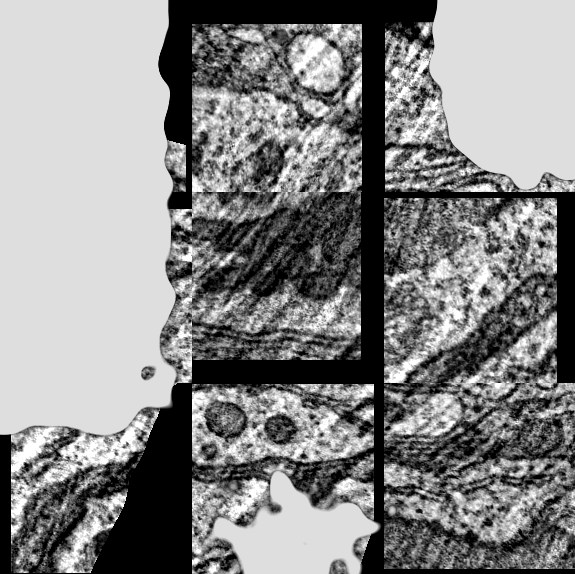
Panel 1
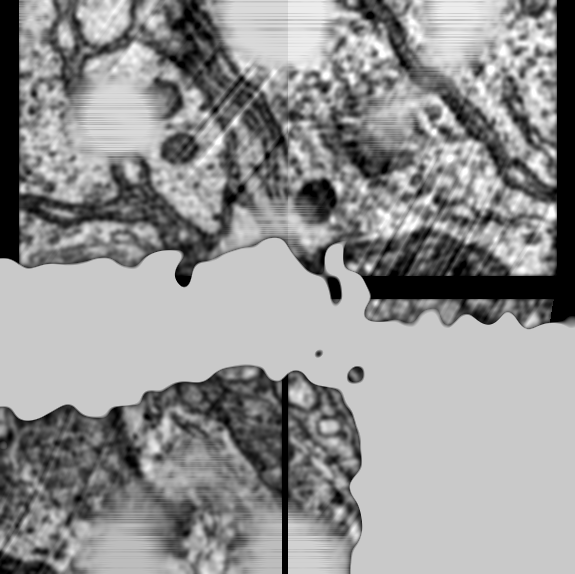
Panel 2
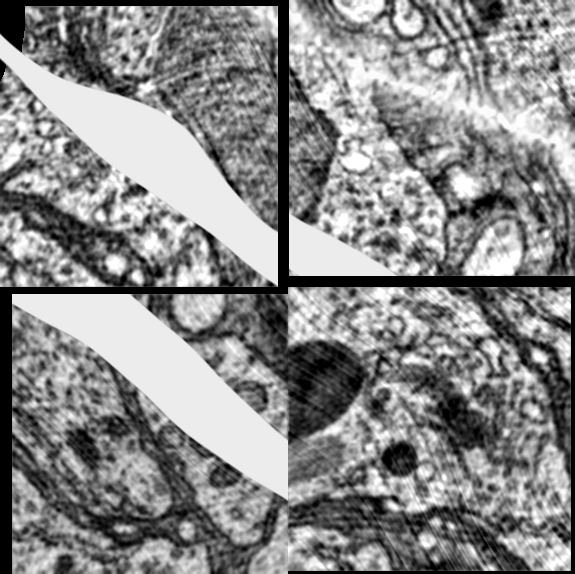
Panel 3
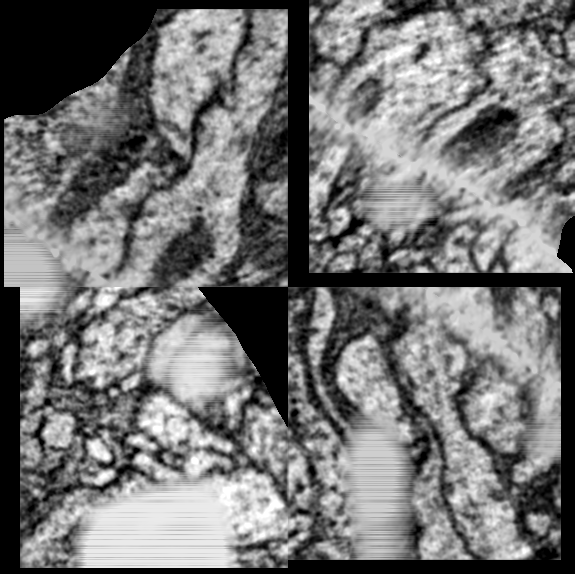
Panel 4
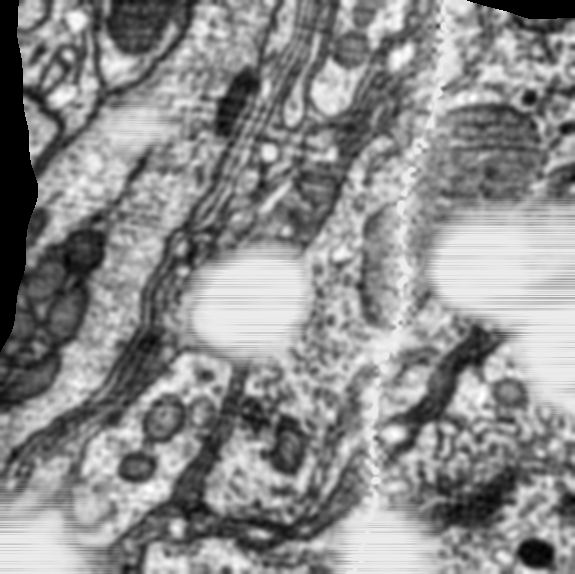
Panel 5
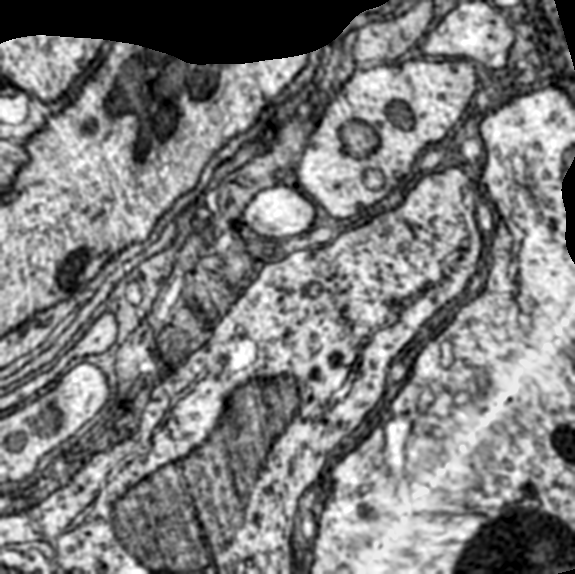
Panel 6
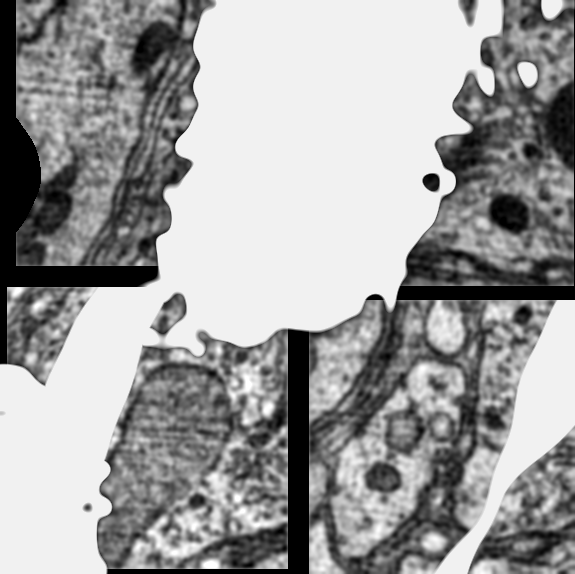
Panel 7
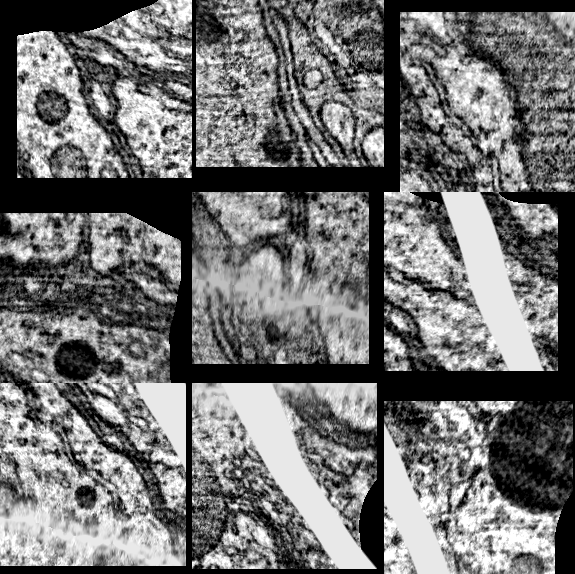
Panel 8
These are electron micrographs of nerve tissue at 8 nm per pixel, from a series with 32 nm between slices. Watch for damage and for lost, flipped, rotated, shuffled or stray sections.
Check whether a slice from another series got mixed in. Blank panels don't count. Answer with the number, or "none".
4

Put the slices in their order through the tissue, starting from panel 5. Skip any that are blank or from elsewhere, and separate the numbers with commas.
5, 3, 7, 6, 8, 1, 2

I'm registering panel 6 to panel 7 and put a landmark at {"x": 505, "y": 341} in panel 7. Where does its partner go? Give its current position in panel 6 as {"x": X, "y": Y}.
{"x": 330, "y": 269}

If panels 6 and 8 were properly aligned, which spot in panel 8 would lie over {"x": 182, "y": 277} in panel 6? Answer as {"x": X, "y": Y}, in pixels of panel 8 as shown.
{"x": 315, "y": 18}

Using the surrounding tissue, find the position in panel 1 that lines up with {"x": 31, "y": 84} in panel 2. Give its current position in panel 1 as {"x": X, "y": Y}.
{"x": 333, "y": 162}

